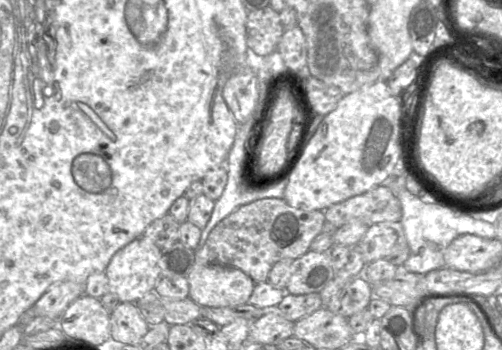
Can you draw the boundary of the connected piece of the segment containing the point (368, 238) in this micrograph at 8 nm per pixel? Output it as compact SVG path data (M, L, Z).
M378 223L369 226L358 244L366 263L387 258L398 242L399 223Z

